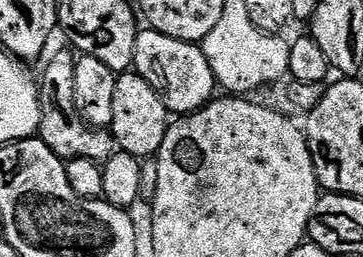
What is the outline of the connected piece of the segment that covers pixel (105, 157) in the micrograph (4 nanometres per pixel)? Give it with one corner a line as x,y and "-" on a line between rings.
63,47
44,65
44,70
38,73
38,88
40,90
40,132
41,141
54,151
61,159
90,159
97,163
109,161
118,151
116,140
108,129
97,129
87,125
80,118
78,107
74,103
74,67
76,57
73,50

